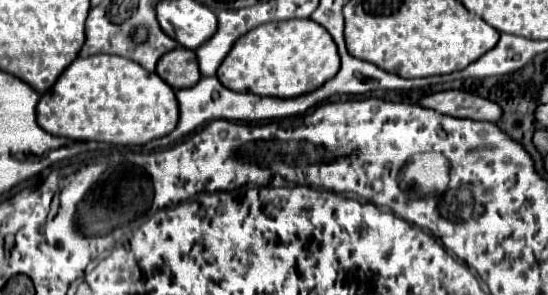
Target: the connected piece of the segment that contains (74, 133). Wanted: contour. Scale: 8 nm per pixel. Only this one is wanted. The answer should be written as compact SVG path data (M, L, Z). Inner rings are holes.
M95 54L77 58L55 82L55 86L41 96L37 104L37 122L53 136L67 136L71 140L97 140L117 146L141 146L175 130L179 122L179 106L175 90L167 86L155 72L143 70L137 62L123 56Z

